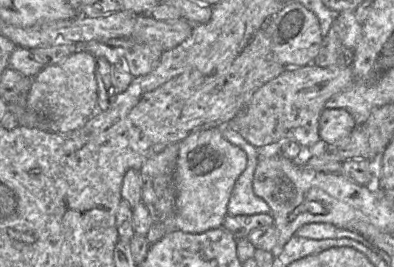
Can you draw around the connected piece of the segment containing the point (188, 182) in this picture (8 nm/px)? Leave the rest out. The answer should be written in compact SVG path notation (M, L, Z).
M222 127L191 133L178 143L178 158L174 173L176 187L176 229L188 233L202 233L222 228L229 214L228 202L236 180L246 169L243 150L223 138Z

